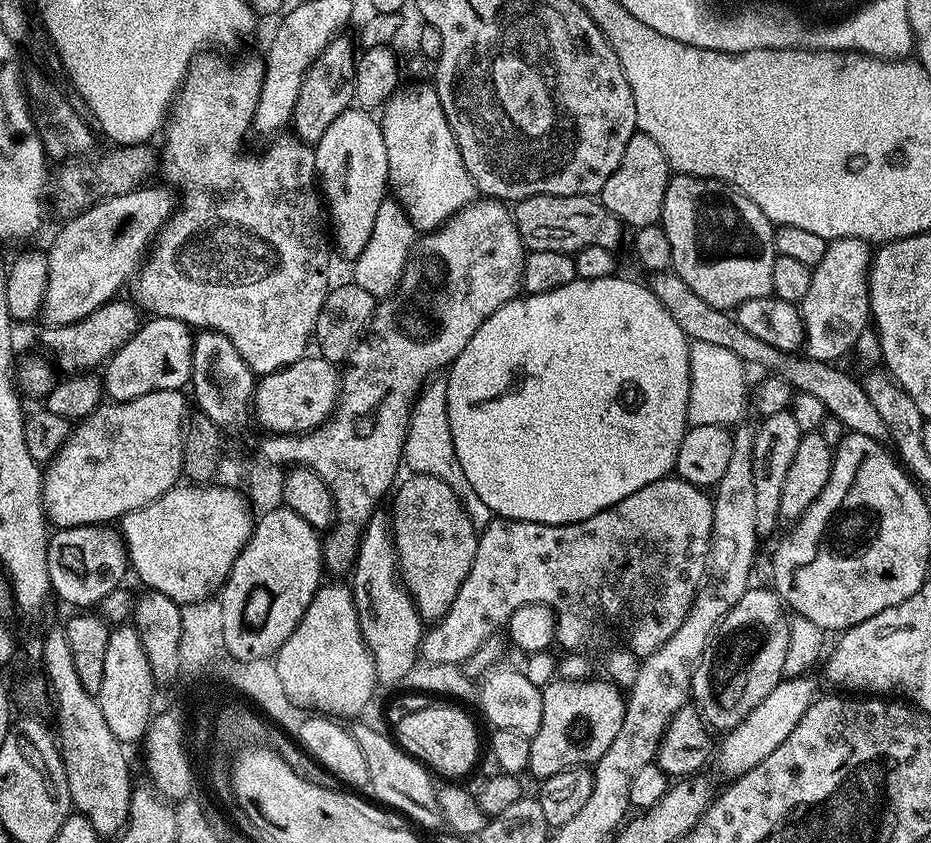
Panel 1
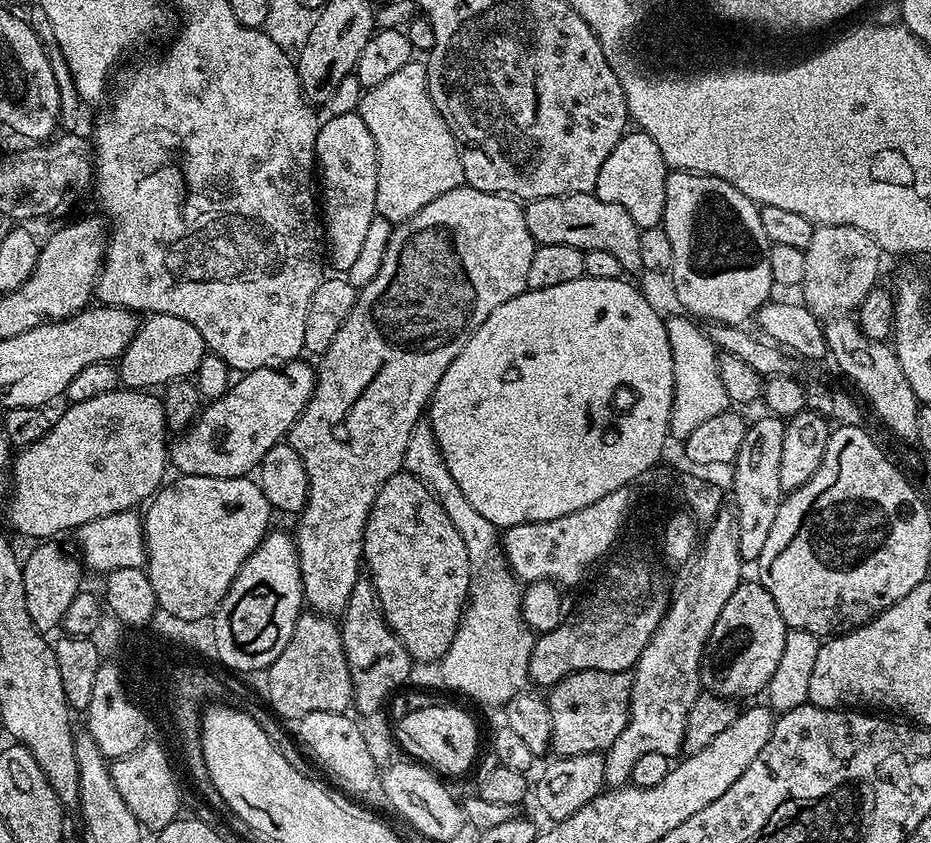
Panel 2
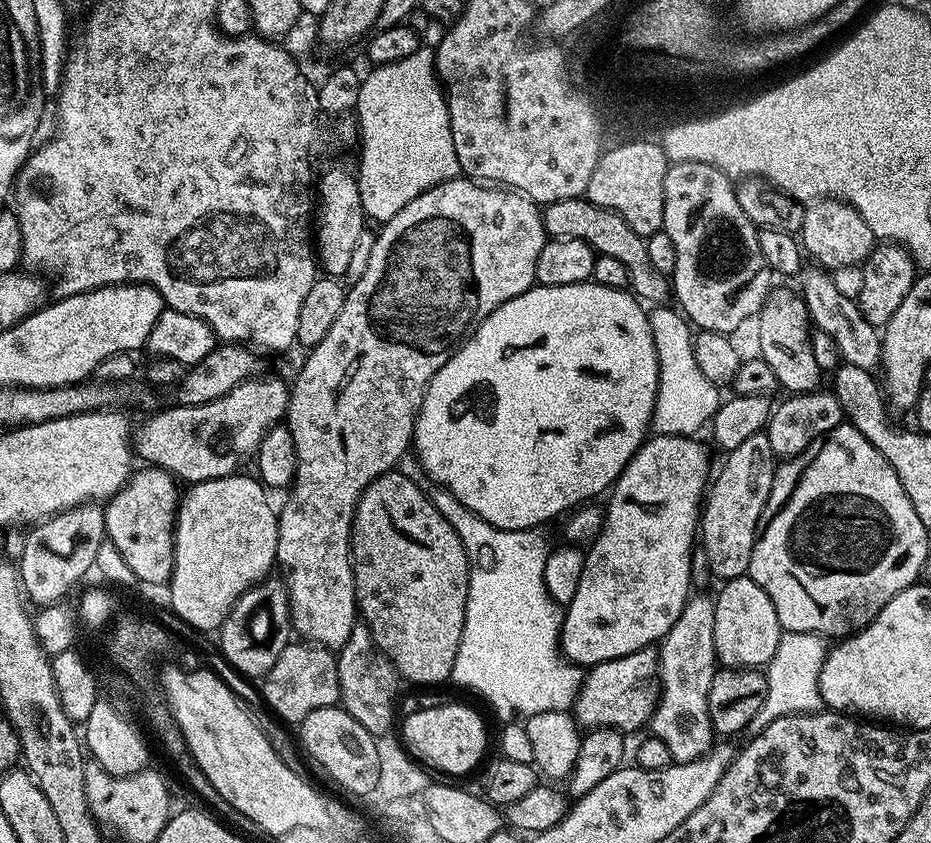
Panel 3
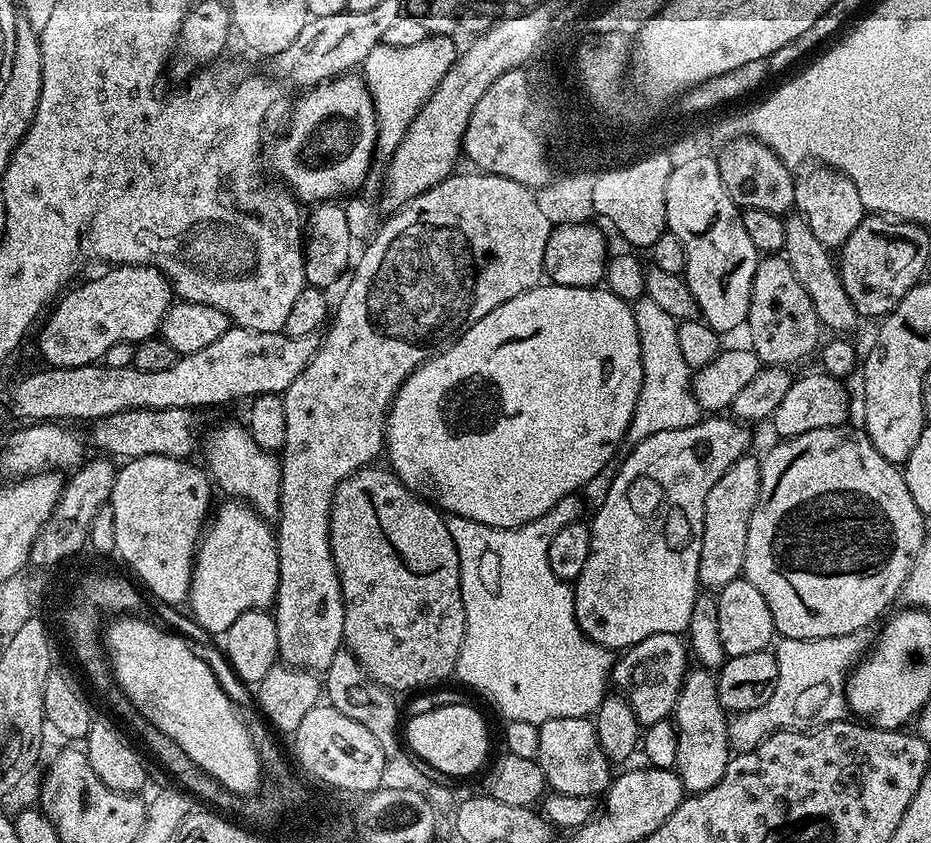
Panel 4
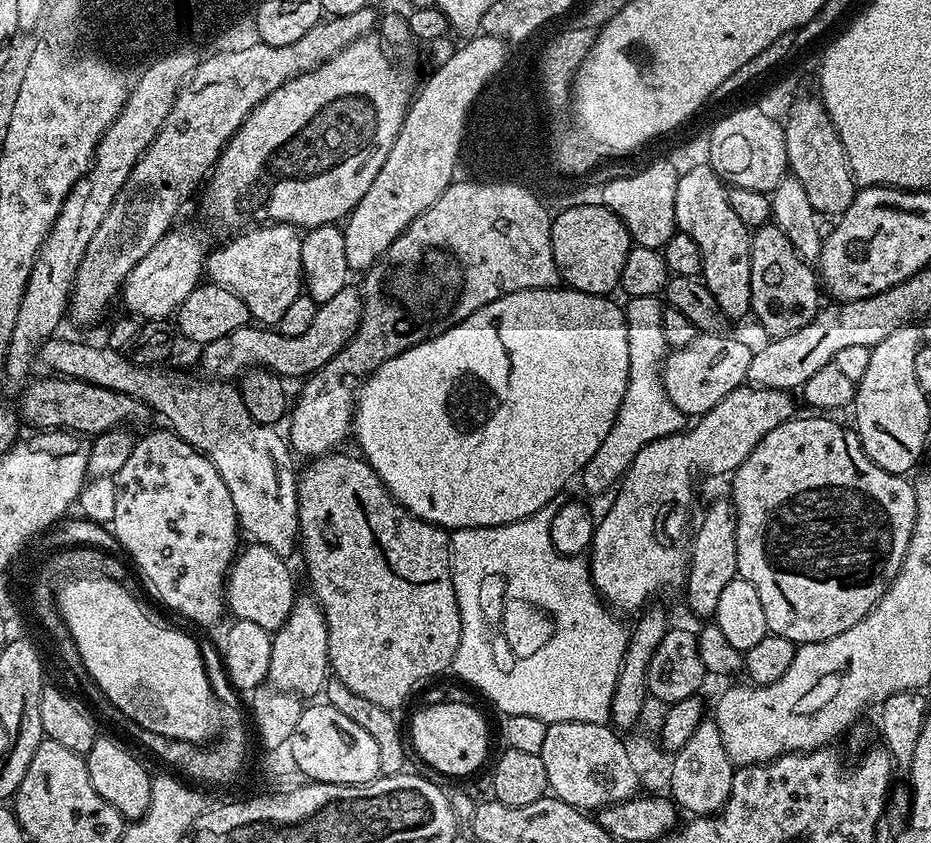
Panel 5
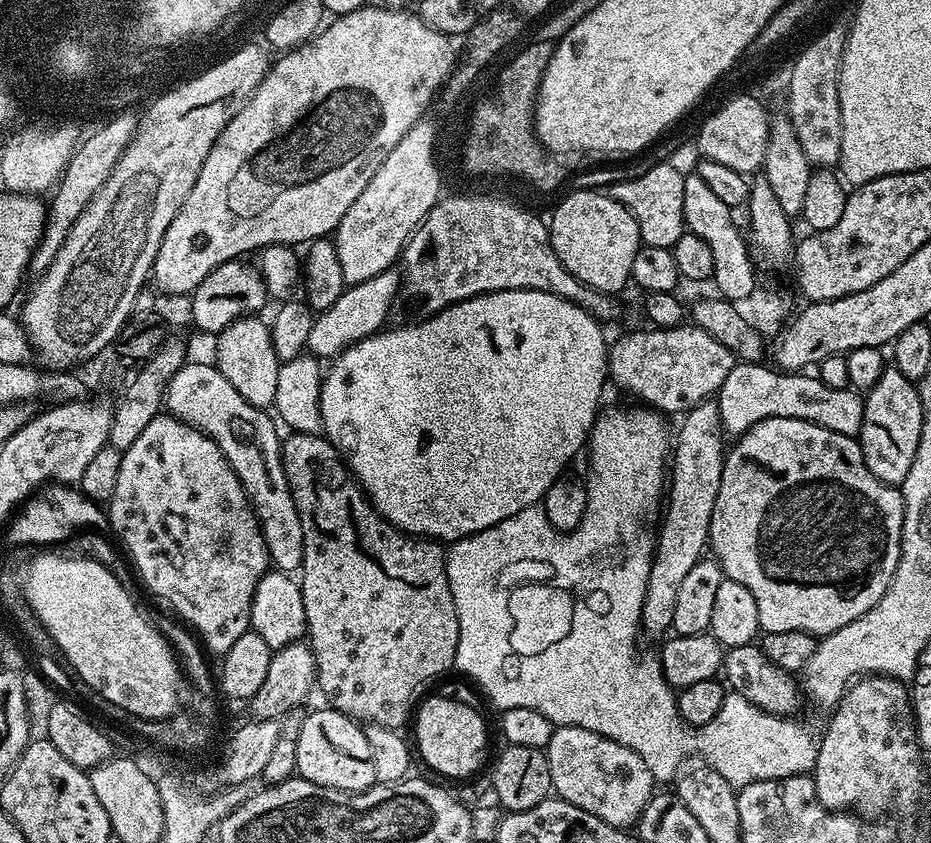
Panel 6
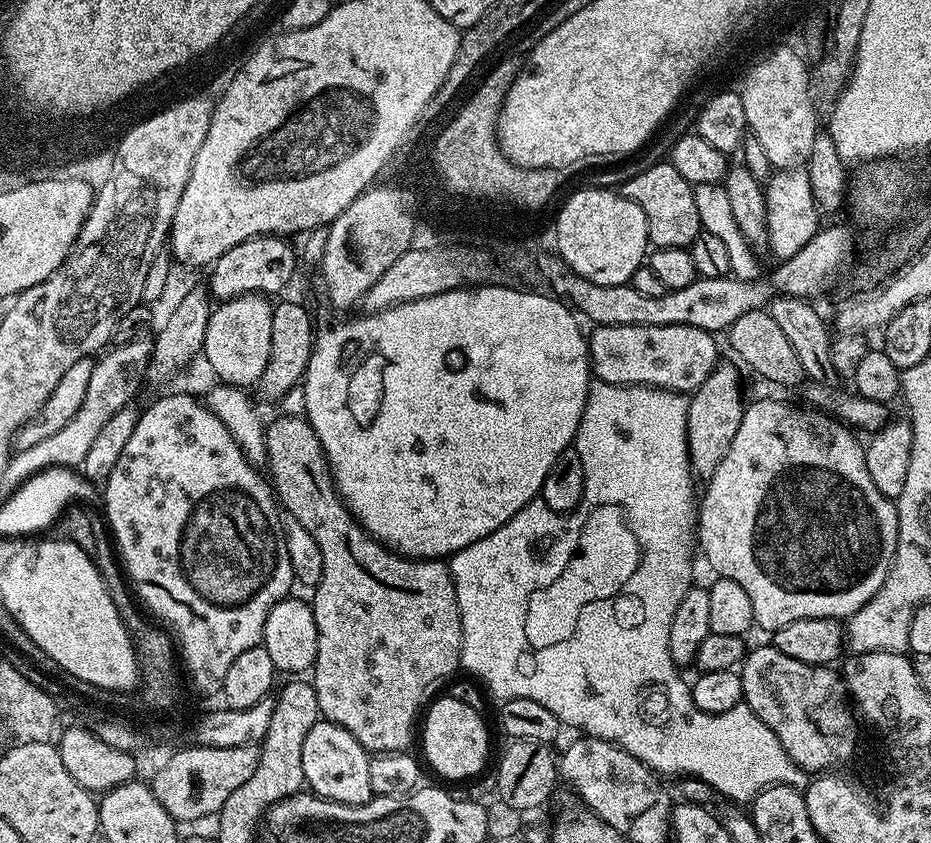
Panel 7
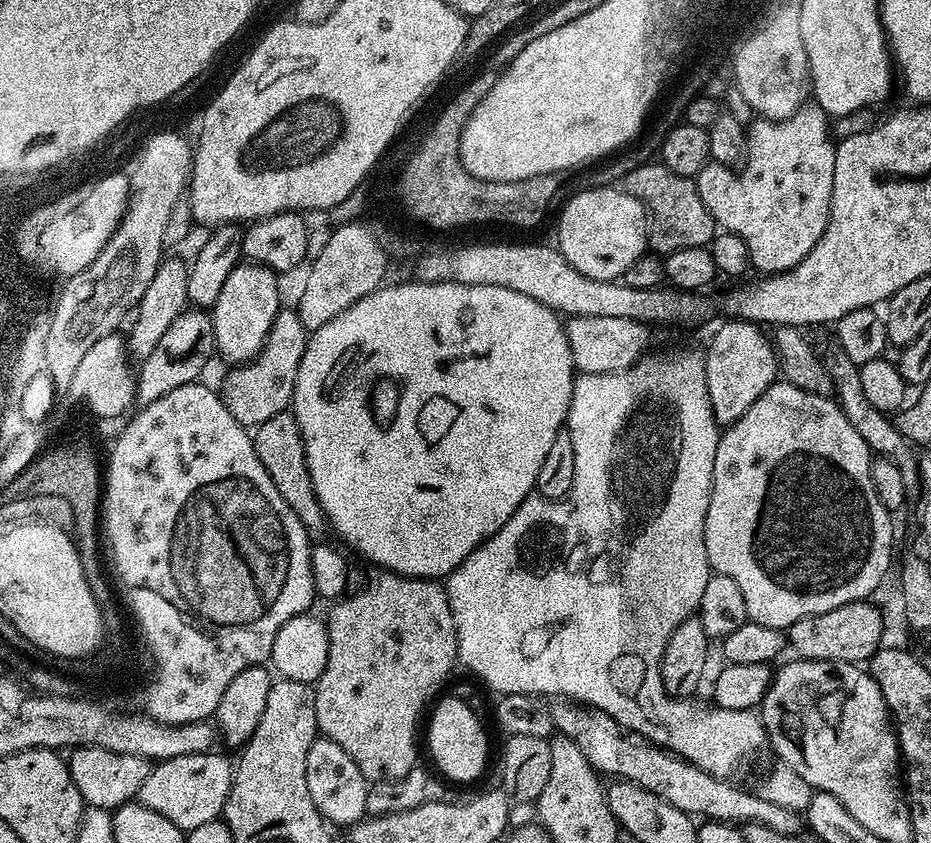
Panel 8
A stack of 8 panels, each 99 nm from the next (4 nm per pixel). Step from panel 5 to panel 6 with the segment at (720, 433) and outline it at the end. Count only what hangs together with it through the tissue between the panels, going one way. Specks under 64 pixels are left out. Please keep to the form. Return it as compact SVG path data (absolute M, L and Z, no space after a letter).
M738 362L718 393L720 425L729 437L739 438L766 418L798 418L826 426L838 434L859 437L864 421L864 396L851 387L826 386L816 374L777 371L764 362Z

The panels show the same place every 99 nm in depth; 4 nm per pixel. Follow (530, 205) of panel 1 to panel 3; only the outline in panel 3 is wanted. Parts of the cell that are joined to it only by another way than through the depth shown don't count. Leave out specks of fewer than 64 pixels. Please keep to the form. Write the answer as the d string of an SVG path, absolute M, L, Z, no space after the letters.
M586 198L563 200L547 205L542 212L544 230L549 237L557 240L585 240L592 251L610 258L618 258L622 266L626 266L626 274L631 291L645 305L660 306L670 296L669 277L663 276L650 262L650 254L646 254L645 237L634 234L630 226L626 226L626 218L622 218L614 210L606 210L597 204L591 204Z

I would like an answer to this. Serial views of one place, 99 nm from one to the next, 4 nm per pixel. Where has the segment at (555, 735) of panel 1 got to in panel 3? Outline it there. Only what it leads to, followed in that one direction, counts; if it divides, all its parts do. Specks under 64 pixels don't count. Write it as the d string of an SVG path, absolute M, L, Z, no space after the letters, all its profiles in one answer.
M654 646L644 647L622 658L591 665L587 669L580 693L576 695L574 715L581 729L616 728L619 732L631 734L651 721L659 700L659 649Z

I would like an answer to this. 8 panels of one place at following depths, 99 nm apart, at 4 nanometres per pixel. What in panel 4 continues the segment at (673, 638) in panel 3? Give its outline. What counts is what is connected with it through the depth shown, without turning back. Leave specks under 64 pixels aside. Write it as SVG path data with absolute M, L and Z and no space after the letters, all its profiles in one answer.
M693 667L684 678L674 713L678 738L675 771L680 774L685 793L695 794L710 790L710 786L714 786L722 778L722 774L726 774L726 766L730 759L729 719L729 713L720 705L716 676L709 669Z

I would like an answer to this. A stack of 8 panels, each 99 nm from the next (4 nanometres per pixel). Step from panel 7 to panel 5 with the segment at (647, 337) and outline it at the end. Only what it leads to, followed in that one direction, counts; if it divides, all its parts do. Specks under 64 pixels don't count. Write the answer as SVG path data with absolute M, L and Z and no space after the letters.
M698 334L690 346L671 349L665 356L662 365L664 389L685 417L699 418L714 410L714 406L718 406L730 390L741 387L747 381L751 361L751 350L735 334Z

